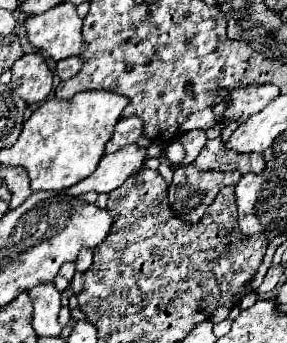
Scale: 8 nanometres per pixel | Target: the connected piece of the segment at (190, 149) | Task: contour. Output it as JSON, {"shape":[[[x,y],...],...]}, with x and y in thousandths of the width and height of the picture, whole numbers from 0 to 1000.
{"shape":[[[672,379],[631,394],[624,408],[634,423],[641,423],[648,452],[627,475],[596,481],[599,496],[610,496],[613,487],[606,484],[659,481],[672,475],[704,437],[704,429],[718,420],[721,399],[714,382]]]}

